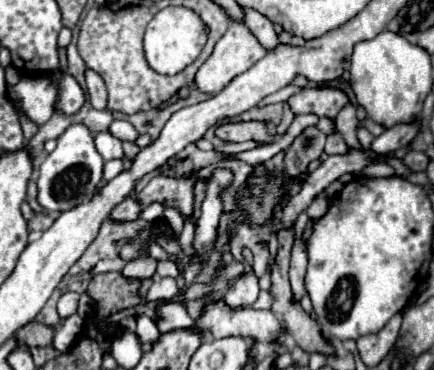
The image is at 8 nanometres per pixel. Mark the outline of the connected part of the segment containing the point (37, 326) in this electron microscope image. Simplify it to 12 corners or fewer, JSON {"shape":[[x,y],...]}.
{"shape":[[32,320],[16,332],[20,342],[50,346],[56,328]]}

